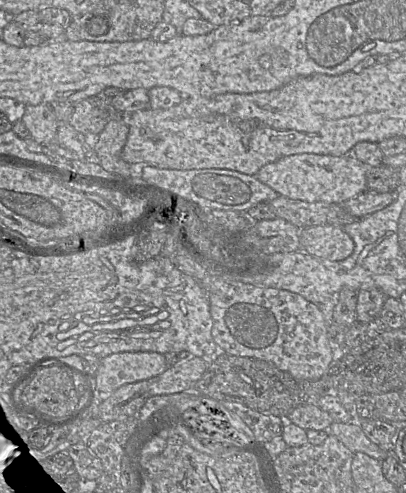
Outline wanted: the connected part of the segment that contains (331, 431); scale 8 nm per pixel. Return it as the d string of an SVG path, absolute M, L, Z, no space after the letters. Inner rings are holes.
M333 422L326 428L327 435L335 436L353 454L362 452L368 456L383 461L388 456L388 452L373 443L363 432L359 422L340 423Z

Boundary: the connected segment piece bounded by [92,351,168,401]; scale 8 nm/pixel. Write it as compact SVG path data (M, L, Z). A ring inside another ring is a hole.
M119 352L105 356L92 376L94 401L107 398L125 384L149 379L167 369L164 354L158 352Z

